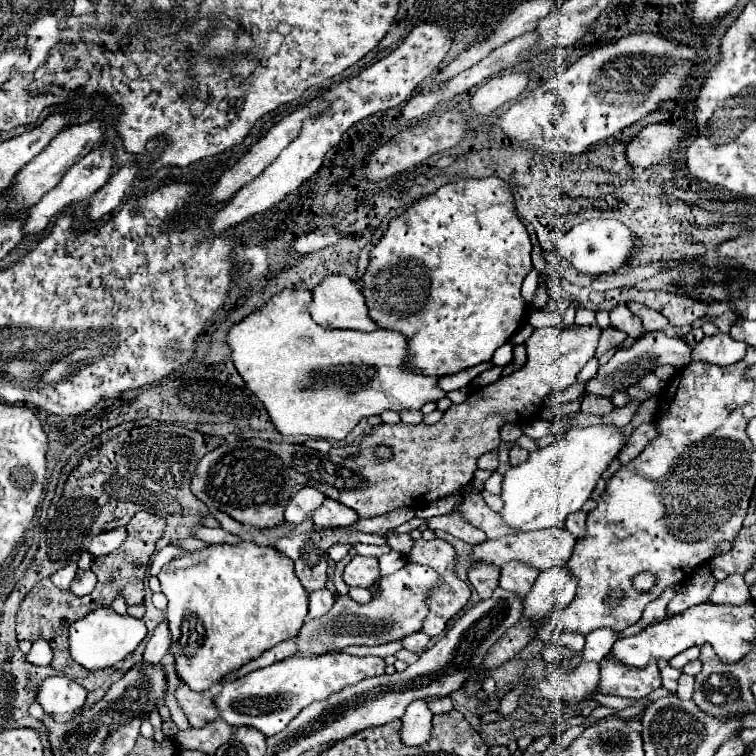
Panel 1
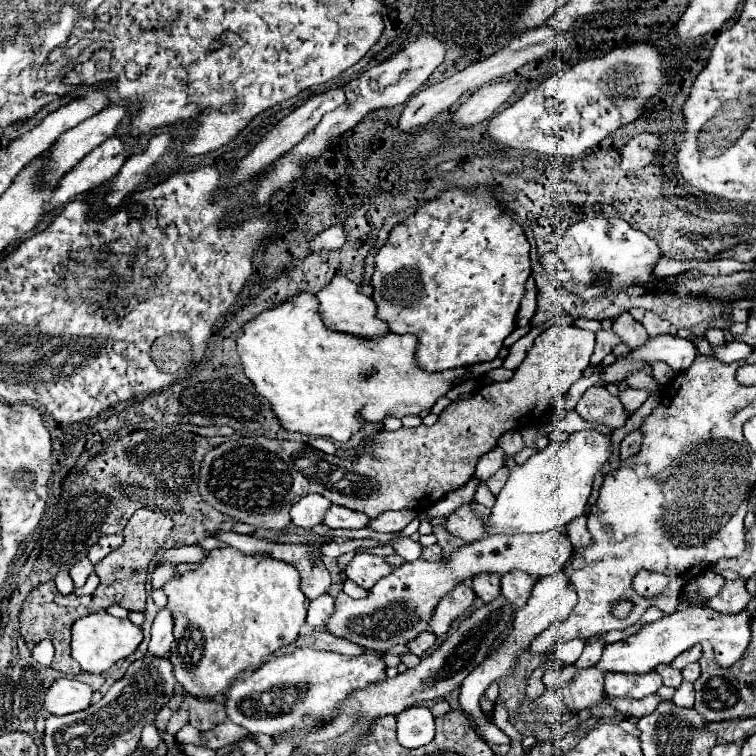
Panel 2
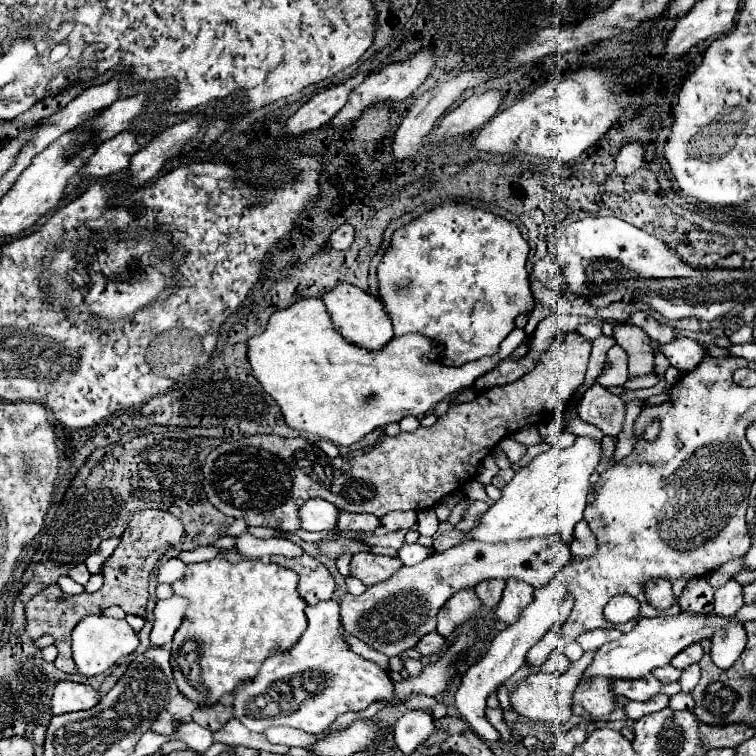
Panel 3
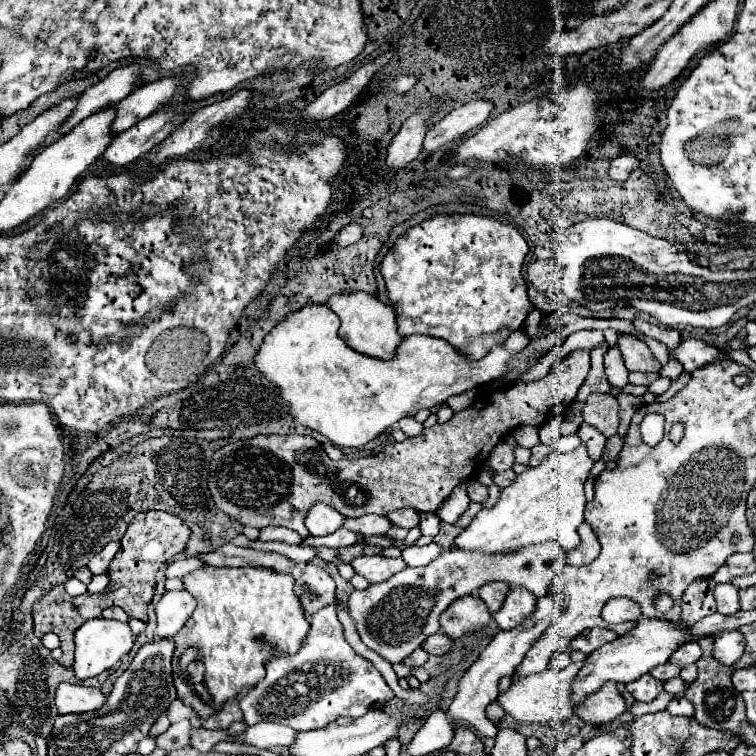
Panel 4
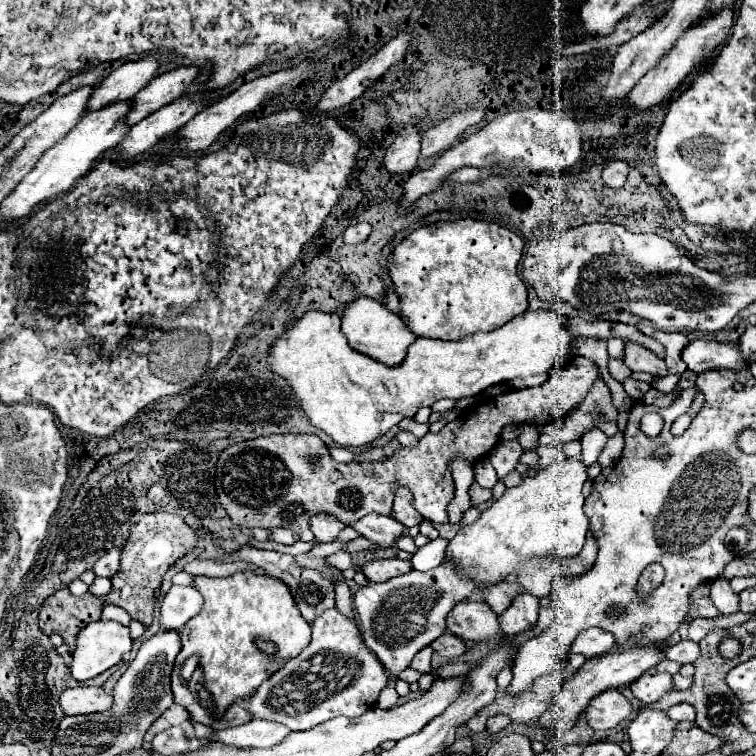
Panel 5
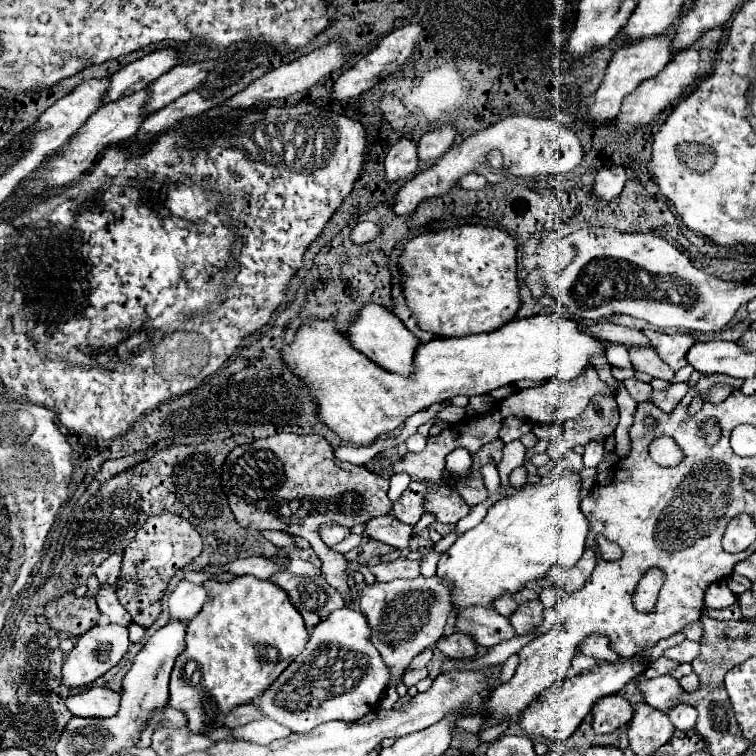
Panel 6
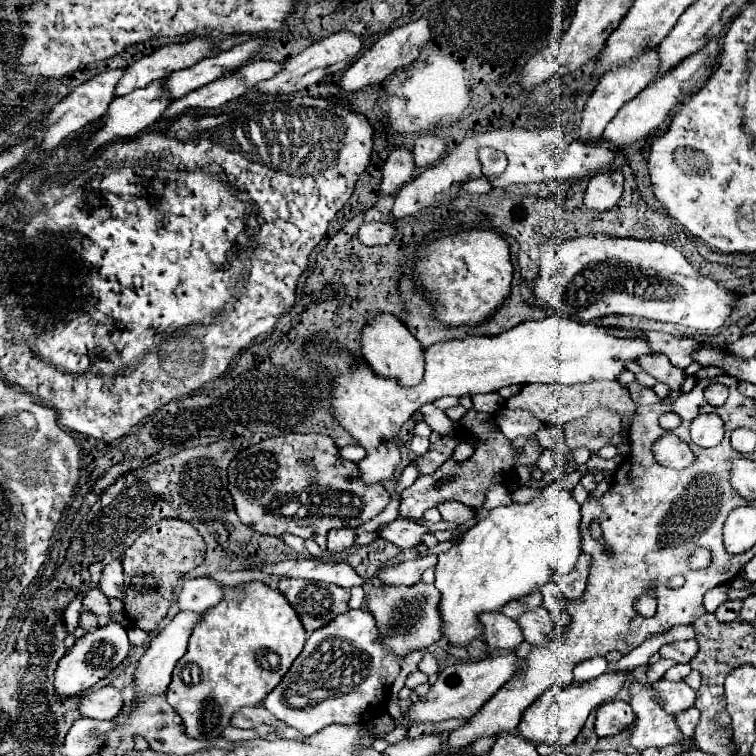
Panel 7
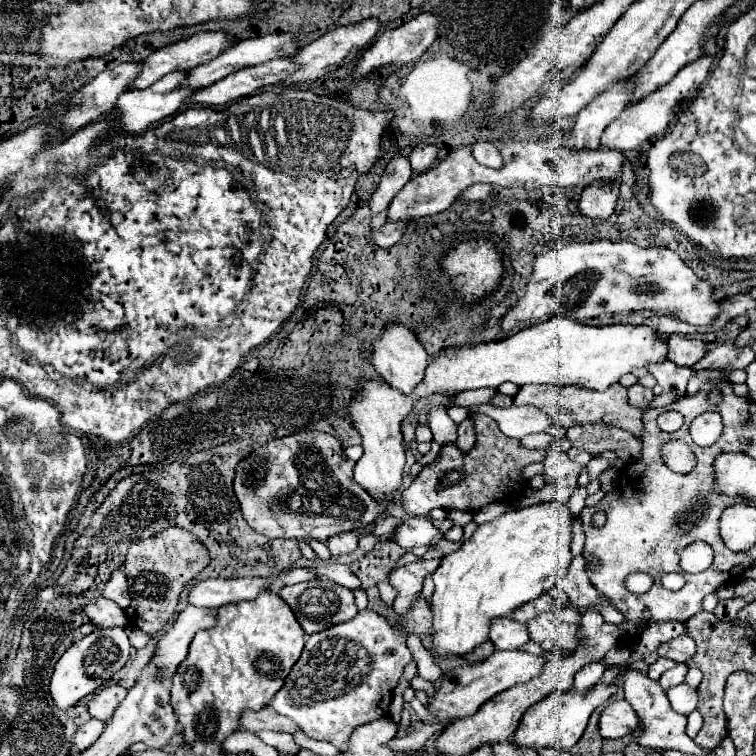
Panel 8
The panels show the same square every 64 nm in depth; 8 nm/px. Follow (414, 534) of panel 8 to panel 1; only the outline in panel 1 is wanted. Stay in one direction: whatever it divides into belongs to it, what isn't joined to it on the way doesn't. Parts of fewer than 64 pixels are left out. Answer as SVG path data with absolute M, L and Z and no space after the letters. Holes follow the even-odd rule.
M324 500L324 504L312 514L312 522L324 528L344 528L354 526L360 520L358 512L352 512L352 508L344 504L336 504L336 500Z

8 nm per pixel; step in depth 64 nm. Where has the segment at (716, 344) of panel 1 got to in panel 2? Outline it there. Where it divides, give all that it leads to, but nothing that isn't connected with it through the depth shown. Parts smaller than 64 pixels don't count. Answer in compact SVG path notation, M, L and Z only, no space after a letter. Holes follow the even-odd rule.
M726 342L724 346L712 346L712 352L720 362L736 362L746 360L754 352L754 348L744 342Z

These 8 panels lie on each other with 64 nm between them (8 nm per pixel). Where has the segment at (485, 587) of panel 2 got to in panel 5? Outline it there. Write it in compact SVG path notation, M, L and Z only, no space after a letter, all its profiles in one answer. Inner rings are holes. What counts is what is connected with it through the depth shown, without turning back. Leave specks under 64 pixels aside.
M518 582L496 584L496 588L488 588L488 592L484 592L484 600L486 600L486 604L490 604L490 608L496 614L504 614L508 610L508 606L512 604L512 600L524 592L526 592L526 588Z

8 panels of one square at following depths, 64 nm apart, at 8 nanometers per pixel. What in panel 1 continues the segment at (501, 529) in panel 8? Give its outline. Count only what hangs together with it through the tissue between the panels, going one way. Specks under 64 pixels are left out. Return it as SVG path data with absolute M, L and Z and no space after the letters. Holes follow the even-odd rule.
M590 426L590 428L572 428L566 432L564 438L558 438L556 442L548 444L546 448L540 448L530 454L530 458L518 466L512 466L504 474L502 484L502 510L498 512L506 526L510 526L516 532L532 532L532 530L544 530L544 528L564 528L566 516L572 512L578 512L584 502L590 498L598 478L608 468L608 464L618 456L618 452L624 446L624 438L620 436L620 430L614 426Z

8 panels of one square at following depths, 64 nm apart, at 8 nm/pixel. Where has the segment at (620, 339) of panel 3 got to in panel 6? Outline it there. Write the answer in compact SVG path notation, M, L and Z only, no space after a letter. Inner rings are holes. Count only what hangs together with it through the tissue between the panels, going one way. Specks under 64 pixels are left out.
M632 348L630 352L630 360L634 364L636 370L640 372L650 372L652 378L660 378L660 380L670 380L674 378L672 368L668 368L668 364L658 356L656 350L652 348Z

